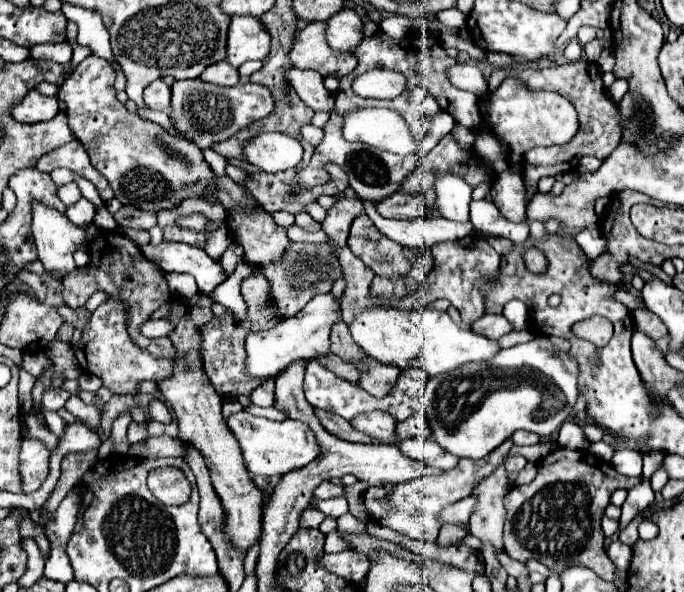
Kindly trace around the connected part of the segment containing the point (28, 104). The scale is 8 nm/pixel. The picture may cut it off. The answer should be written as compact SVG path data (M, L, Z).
M29 91L29 95L11 109L11 115L21 123L41 123L49 121L59 113L57 97L41 95L39 91Z

